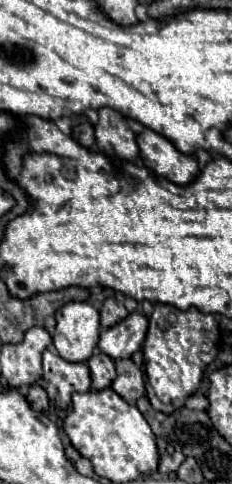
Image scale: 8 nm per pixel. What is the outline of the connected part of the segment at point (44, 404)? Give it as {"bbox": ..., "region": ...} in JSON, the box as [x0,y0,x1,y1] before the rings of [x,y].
{"bbox":[27,385,49,411],"region":[[[33,385],[29,391],[27,391],[27,401],[31,405],[33,411],[47,411],[49,407],[49,399],[47,399],[47,393],[43,387],[39,385]]]}

